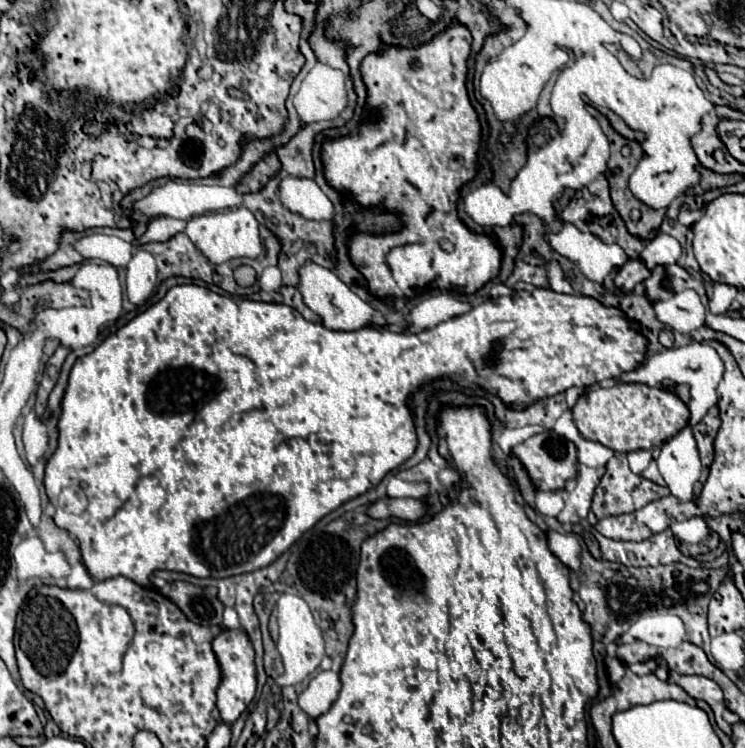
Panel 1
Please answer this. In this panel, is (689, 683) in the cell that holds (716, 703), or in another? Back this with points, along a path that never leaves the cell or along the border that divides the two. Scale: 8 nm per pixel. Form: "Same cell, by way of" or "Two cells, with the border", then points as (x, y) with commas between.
Same cell, by way of (701, 695)

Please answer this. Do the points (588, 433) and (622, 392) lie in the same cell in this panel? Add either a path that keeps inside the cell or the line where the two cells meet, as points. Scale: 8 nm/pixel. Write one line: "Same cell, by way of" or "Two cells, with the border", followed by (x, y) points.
Same cell, by way of (586, 420), (610, 396)

